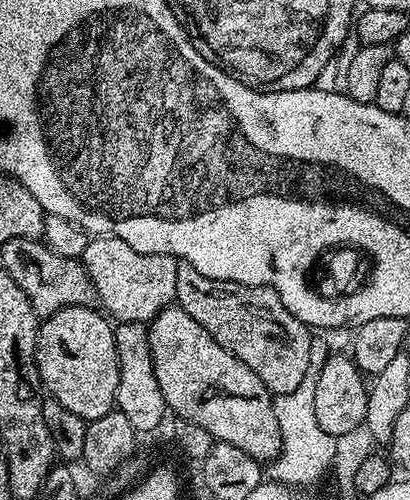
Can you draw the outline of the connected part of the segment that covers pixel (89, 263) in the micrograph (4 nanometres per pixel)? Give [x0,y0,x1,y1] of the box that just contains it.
[82,236,178,322]

